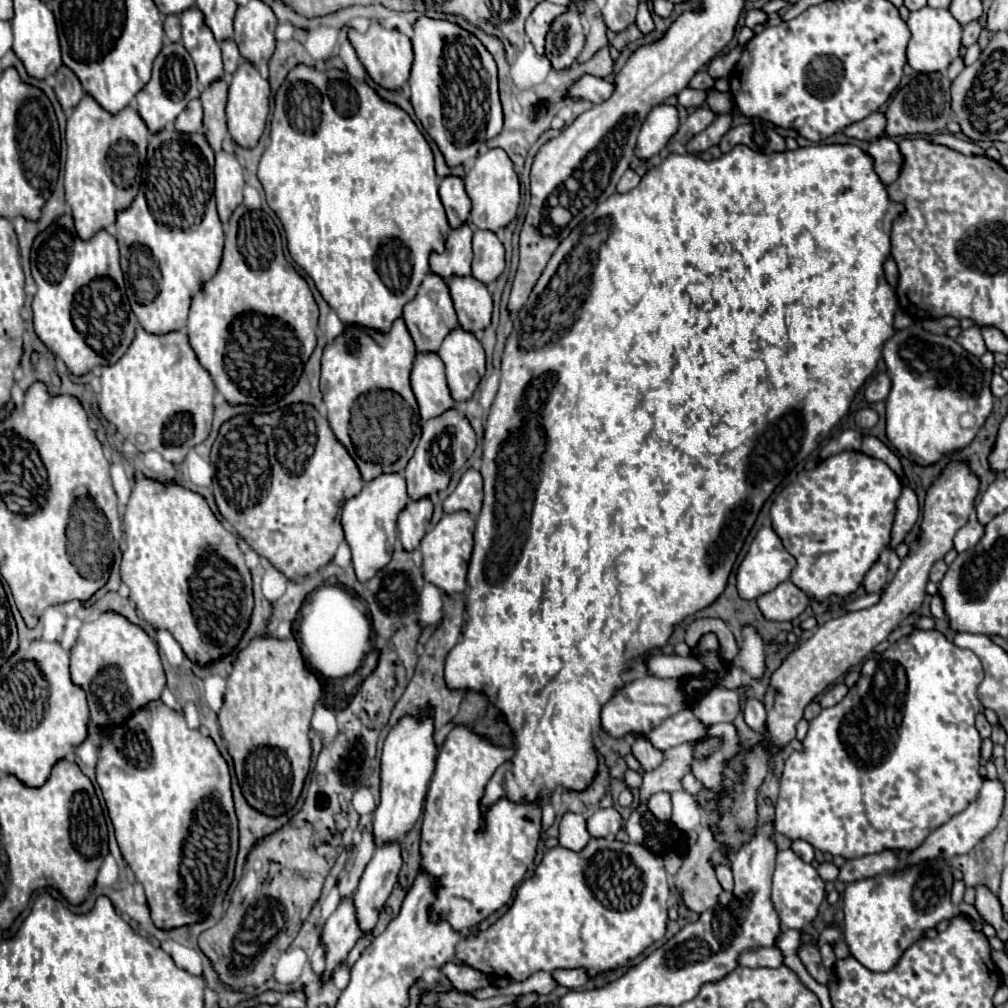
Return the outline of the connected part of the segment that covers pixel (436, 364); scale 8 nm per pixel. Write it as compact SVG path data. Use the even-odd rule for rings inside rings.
M417 353L411 369L411 387L419 403L421 419L431 419L433 415L441 415L441 411L453 407L453 397L449 395L449 387L445 383L445 369L437 353Z

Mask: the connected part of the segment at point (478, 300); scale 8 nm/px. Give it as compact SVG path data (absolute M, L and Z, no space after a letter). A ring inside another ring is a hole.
M455 275L449 279L449 293L455 303L459 325L479 337L481 331L491 323L493 311L491 293L487 291L487 287L473 275Z

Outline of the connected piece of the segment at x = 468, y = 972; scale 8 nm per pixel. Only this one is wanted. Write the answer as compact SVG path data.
M447 963L447 965L441 965L439 971L451 981L451 985L459 993L471 993L475 989L481 989L481 987L489 985L489 977L487 975L481 975L481 971L465 967L465 965Z

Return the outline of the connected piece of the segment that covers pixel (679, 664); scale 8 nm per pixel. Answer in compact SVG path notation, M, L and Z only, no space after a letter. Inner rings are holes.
M649 655L645 659L645 667L651 675L661 679L683 679L685 675L701 675L703 667L691 655Z

